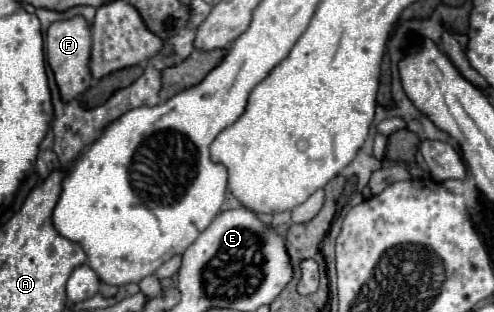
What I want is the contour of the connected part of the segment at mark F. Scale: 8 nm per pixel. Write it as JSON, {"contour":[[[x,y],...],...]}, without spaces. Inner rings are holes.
{"contour":[[[74,16],[68,20],[60,20],[54,22],[48,28],[48,36],[46,36],[46,50],[48,50],[48,64],[54,72],[56,84],[60,88],[62,100],[72,100],[76,96],[80,96],[82,92],[86,92],[92,84],[92,74],[90,74],[90,48],[92,48],[92,34],[90,34],[90,26],[84,20],[84,16]]]}

